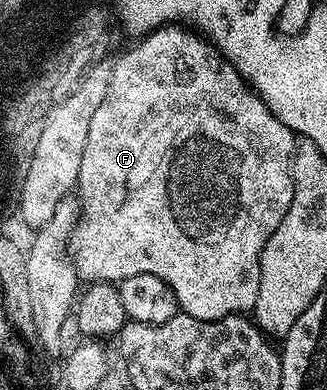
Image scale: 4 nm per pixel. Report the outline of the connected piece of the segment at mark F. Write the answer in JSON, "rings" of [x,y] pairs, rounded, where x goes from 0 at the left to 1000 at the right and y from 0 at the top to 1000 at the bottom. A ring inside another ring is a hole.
{"rings":[[[514,64],[480,72],[459,90],[434,92],[416,110],[425,110],[416,121],[394,123],[364,154],[361,149],[349,154],[339,195],[333,197],[333,228],[321,228],[321,249],[309,256],[309,269],[297,269],[297,290],[284,290],[284,310],[272,310],[272,346],[260,351],[260,387],[248,392],[248,444],[235,472],[235,518],[248,533],[248,549],[242,572],[217,603],[217,664],[229,674],[229,697],[242,703],[245,718],[254,721],[349,726],[355,731],[388,710],[416,708],[425,700],[462,700],[505,721],[505,731],[529,746],[529,759],[538,762],[544,777],[544,795],[557,805],[602,813],[615,823],[651,823],[654,818],[682,818],[694,808],[743,808],[746,803],[777,800],[786,741],[798,741],[798,649],[810,638],[823,608],[835,608],[847,577],[859,577],[872,546],[884,546],[884,515],[896,515],[890,426],[902,400],[908,349],[899,336],[884,333],[872,321],[859,321],[859,310],[847,310],[847,300],[835,300],[835,290],[823,290],[810,259],[798,259],[798,249],[771,228],[765,213],[737,197],[737,187],[725,187],[725,177],[713,177],[706,159],[670,133],[654,110],[636,105],[624,92],[587,85],[547,64]]]}

